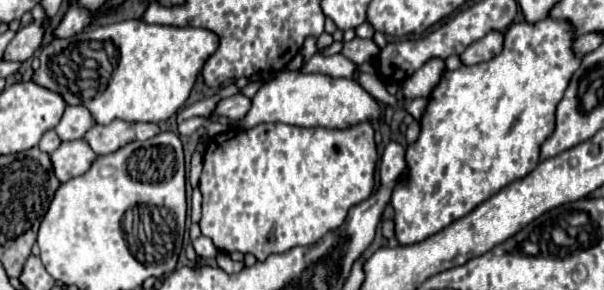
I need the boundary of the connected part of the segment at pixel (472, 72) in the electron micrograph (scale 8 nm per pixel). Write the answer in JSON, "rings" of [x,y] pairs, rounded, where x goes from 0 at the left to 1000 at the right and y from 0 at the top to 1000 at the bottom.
{"rings":[[[912,59],[892,79],[849,79],[836,114],[836,155],[826,190],[796,224],[763,224],[753,245],[733,252],[697,403],[697,459],[690,486],[674,507],[674,583],[647,672],[654,810],[664,845],[694,838],[720,810],[853,617],[869,617],[889,576],[892,507],[919,438],[919,369],[962,217],[962,197],[949,176],[952,107],[952,79]]]}

